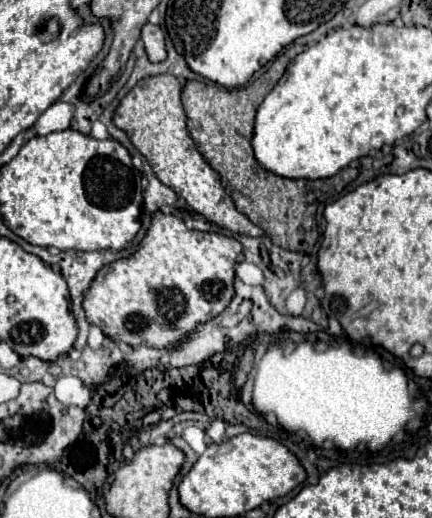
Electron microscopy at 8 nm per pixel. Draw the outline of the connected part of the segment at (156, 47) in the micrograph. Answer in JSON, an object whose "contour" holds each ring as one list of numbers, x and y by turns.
{"contour":[[146,24,142,28,142,40,144,40,144,46,146,46,150,62,166,60,166,36,164,36,160,26]]}

